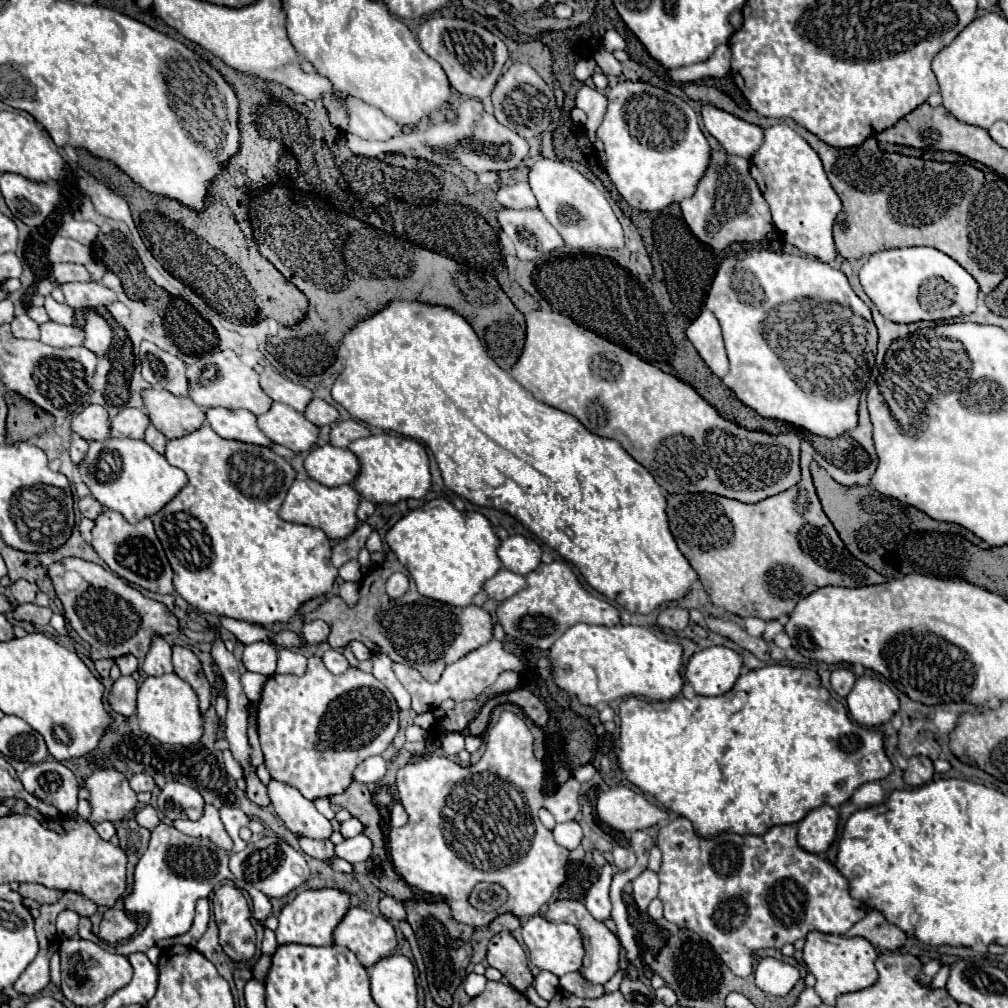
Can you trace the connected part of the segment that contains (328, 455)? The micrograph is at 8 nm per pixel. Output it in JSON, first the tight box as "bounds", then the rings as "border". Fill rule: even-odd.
{"bounds":[304,445,360,487],"border":[[[322,445],[314,447],[308,457],[304,459],[306,473],[326,485],[326,487],[338,487],[338,485],[350,485],[354,477],[360,471],[360,463],[356,455],[348,449],[340,449],[334,445]]]}

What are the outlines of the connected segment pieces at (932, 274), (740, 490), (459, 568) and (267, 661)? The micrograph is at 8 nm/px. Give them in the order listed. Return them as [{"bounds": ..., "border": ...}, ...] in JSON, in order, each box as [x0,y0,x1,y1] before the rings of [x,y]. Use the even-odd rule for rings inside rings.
[{"bounds":[860,247,980,323],"border":[[[934,247],[888,249],[868,257],[860,269],[860,283],[880,315],[894,323],[944,321],[976,311],[980,287],[952,257]]]},{"bounds":[510,311,800,503],"border":[[[554,311],[526,315],[526,345],[510,375],[538,401],[574,415],[590,433],[618,441],[668,493],[714,493],[758,503],[800,481],[796,433],[748,433],[724,421],[690,385]]]},{"bounds":[386,497,502,607],"border":[[[442,497],[398,519],[388,529],[386,543],[410,571],[420,595],[456,607],[470,605],[472,597],[482,591],[484,581],[502,567],[496,557],[500,539],[490,521],[478,511],[458,511]]]},{"bounds":[242,641,276,675],"border":[[[258,641],[244,647],[242,663],[248,671],[262,673],[262,675],[274,675],[276,669],[276,647],[266,641]]]}]

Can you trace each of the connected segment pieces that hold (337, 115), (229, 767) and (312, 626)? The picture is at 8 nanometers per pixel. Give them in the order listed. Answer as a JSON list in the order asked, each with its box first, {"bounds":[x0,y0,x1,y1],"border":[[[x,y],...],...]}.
[{"bounds":[322,95,348,131],"border":[[[326,95],[322,101],[324,101],[324,107],[328,111],[328,119],[330,119],[332,127],[346,131],[348,129],[348,119],[346,119],[346,111],[342,109],[340,101],[336,101],[334,95]]]},{"bounds":[223,751,244,779],"border":[[[223,751],[223,761],[224,767],[226,767],[226,773],[228,773],[230,777],[234,777],[234,779],[242,779],[242,777],[244,777],[244,771],[240,769],[240,763],[232,757],[230,751]]]},{"bounds":[302,621,330,645],"border":[[[310,621],[310,623],[304,623],[302,627],[302,637],[304,637],[304,643],[308,645],[324,643],[328,633],[330,633],[330,627],[324,621]]]}]

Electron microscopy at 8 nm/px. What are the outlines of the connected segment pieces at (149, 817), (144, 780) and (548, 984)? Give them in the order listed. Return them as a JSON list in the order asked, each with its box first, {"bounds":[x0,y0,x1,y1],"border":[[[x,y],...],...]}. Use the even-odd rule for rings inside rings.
[{"bounds":[134,805,160,829],"border":[[[146,805],[142,809],[138,809],[134,813],[134,819],[138,825],[146,827],[146,829],[154,829],[158,823],[160,823],[160,817],[158,817],[158,811],[152,807],[152,805]]]},{"bounds":[130,775,156,793],"border":[[[134,775],[134,777],[130,779],[130,787],[132,787],[136,793],[140,793],[140,791],[152,791],[154,785],[156,785],[154,779],[148,777],[148,775]]]},{"bounds":[534,971,558,1001],"border":[[[540,971],[536,975],[536,979],[534,979],[534,985],[536,985],[538,995],[542,999],[550,1001],[556,995],[556,991],[558,991],[558,977],[552,975],[552,973],[548,973],[548,971]]]}]

